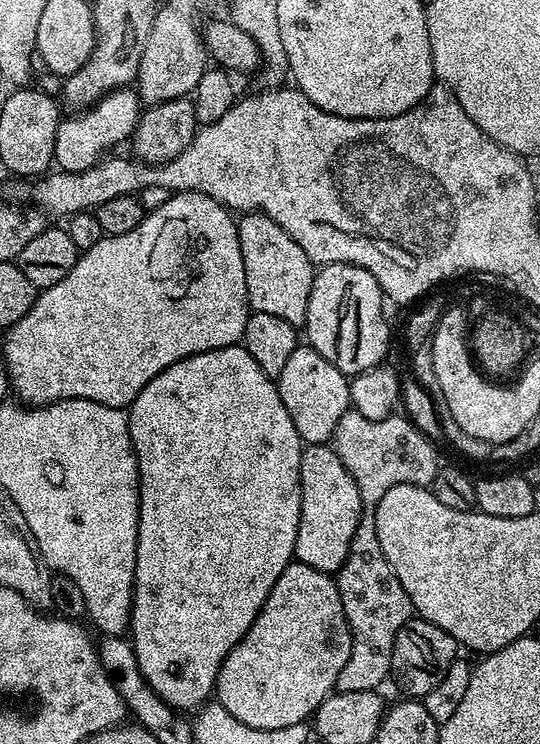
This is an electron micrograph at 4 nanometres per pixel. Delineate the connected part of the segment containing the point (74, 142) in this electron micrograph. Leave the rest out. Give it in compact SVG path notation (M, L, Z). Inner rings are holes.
M121 86L72 117L61 119L55 132L55 165L65 172L81 172L99 161L104 150L124 140L127 141L136 128L142 111L139 93L133 87Z

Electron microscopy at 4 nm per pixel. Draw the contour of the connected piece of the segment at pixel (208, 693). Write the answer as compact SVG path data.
M240 344L199 352L174 362L174 366L166 366L162 374L146 382L146 386L138 394L138 398L134 398L127 413L130 442L134 446L140 471L140 517L130 621L132 649L148 685L171 708L188 714L209 703L216 686L218 670L226 654L230 654L230 650L244 637L246 630L250 630L266 598L270 598L270 590L274 590L274 582L278 582L278 578L282 578L282 570L286 570L286 566L293 563L302 510L300 497L302 441L298 430L294 430L294 422L290 422L290 414L286 414L286 406L282 406L282 398L276 389L275 379L267 376L262 366L258 366L258 362L254 362L254 358L250 358L250 354Z

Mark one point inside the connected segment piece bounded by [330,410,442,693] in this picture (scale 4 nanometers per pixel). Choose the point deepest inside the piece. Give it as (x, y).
(381, 453)

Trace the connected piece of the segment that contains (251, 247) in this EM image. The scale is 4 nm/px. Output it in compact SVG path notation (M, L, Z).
M261 212L241 215L238 220L238 238L242 246L242 266L246 266L246 290L248 306L252 312L274 314L286 322L303 325L304 315L310 302L310 290L317 269L306 258L306 250Z

